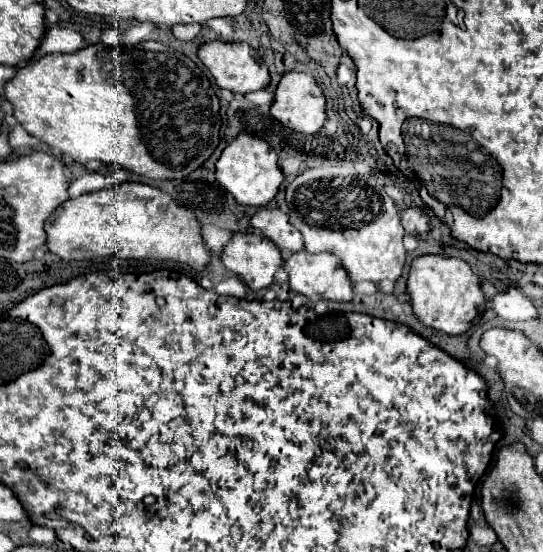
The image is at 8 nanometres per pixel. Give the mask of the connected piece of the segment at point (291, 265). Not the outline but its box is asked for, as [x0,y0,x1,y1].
[284,251,352,301]

